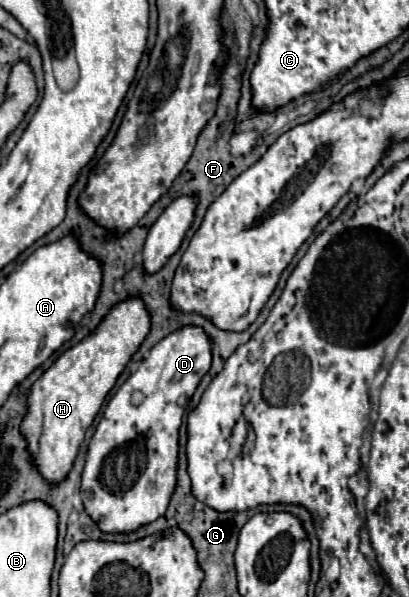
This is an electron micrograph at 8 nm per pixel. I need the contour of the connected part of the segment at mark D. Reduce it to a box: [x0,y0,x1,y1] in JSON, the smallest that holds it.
[83,326,211,534]

